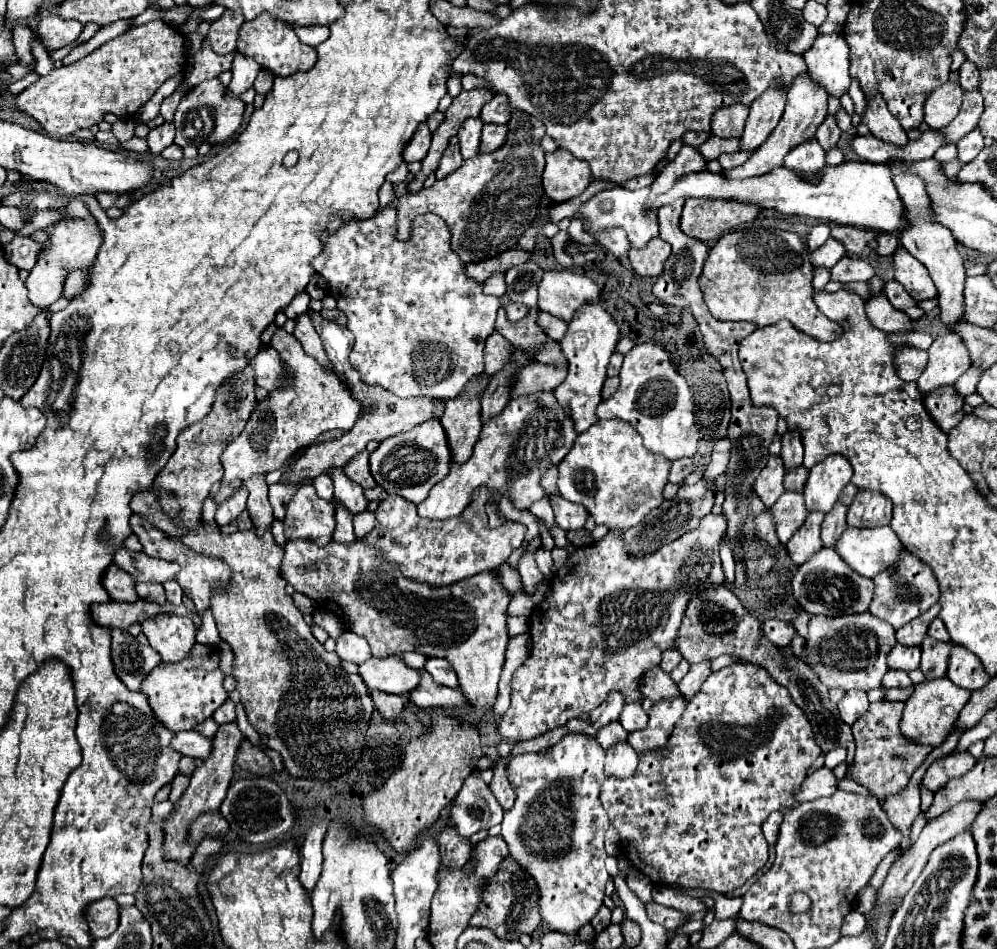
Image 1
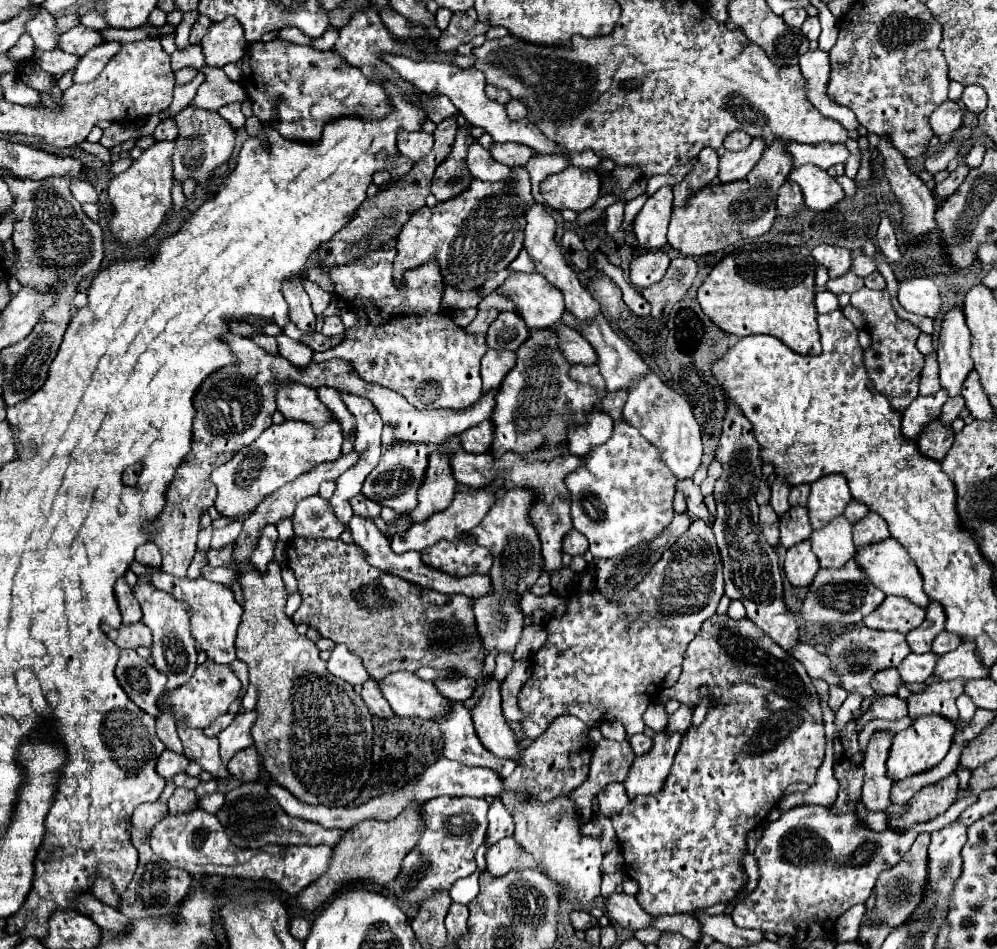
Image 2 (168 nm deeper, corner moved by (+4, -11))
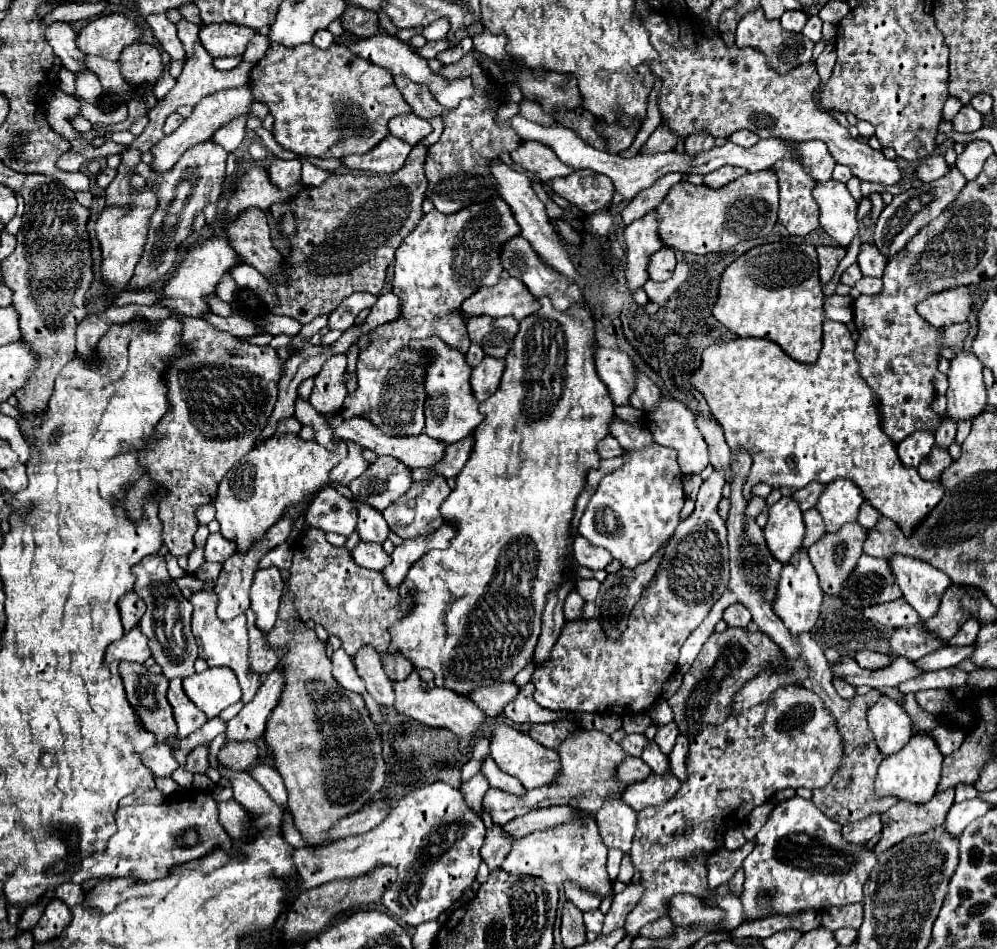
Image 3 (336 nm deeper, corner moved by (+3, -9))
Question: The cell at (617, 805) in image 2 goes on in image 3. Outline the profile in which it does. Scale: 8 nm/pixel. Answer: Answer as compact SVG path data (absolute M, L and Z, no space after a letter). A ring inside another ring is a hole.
M610 798L610 802L606 802L606 806L602 806L594 816L604 844L608 848L620 848L628 852L636 832L634 810L630 810L630 806L622 802L622 798Z

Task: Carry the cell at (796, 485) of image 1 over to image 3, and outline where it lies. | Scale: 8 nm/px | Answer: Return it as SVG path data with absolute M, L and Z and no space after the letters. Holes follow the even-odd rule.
M812 482L812 484L804 486L802 490L794 490L792 498L798 502L800 510L804 512L804 510L810 510L810 508L816 506L816 500L818 500L818 496L820 496L822 490L824 490L824 484L820 484L820 482Z

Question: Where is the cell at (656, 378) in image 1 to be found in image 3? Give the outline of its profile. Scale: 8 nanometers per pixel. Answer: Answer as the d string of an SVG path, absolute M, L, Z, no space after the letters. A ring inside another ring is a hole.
M660 396L660 402L646 412L646 426L654 438L654 442L662 444L662 446L670 446L678 452L678 464L682 474L700 474L710 462L708 462L708 448L706 442L696 426L696 418L694 414L688 410L688 406L676 398L664 398Z

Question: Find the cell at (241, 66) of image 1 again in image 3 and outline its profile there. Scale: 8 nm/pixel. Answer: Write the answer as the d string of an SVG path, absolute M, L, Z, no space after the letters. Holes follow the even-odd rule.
M244 114L242 118L234 118L234 122L228 122L226 126L222 126L220 130L214 132L214 142L218 142L220 146L224 146L228 152L234 152L236 146L242 142L244 132L246 132L246 122L248 116Z

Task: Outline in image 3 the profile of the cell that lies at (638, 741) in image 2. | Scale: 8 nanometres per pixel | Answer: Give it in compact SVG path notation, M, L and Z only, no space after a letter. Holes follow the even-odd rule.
M654 740L648 742L648 746L644 748L642 760L644 760L644 762L652 768L652 772L656 772L656 774L666 772L666 768L668 768L668 756L664 756L664 754L660 752L660 748L658 748L658 744L656 744Z

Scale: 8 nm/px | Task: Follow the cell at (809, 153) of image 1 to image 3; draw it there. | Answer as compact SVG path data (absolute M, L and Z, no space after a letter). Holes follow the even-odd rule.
M838 180L816 182L814 200L818 200L820 208L820 226L846 248L858 234L856 200L848 192L846 184Z

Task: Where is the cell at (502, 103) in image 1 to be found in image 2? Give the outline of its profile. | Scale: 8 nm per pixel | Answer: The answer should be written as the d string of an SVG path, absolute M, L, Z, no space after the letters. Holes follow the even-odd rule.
M511 100L505 108L509 112L509 118L513 118L513 120L519 120L519 118L525 118L527 116L527 106L521 104L519 100Z

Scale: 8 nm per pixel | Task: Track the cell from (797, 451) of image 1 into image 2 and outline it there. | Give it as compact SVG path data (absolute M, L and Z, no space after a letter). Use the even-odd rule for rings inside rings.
M777 478L777 480L773 482L773 486L771 486L771 500L769 500L769 504L773 506L773 510L777 512L777 516L781 516L781 514L785 514L787 510L791 510L789 502L787 502L789 490L791 490L791 488L789 488L787 484L783 484L781 478Z

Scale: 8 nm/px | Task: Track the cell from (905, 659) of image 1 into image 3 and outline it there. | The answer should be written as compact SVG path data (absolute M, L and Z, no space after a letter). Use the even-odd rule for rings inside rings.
M944 646L942 650L934 650L934 654L926 654L926 658L920 658L918 662L914 662L922 672L934 672L934 670L942 670L942 668L952 668L958 662L962 662L964 658L968 658L972 654L974 646Z

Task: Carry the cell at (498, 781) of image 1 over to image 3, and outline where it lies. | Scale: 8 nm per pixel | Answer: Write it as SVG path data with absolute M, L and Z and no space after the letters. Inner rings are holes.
M494 824L488 832L486 832L486 840L482 844L482 860L488 864L490 870L500 868L502 860L506 858L506 854L510 852L512 846L512 838L502 830L502 826Z

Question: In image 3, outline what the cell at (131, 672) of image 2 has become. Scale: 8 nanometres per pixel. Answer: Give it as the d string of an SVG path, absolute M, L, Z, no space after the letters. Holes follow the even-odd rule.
M120 662L120 676L124 680L128 702L134 706L142 726L146 726L146 730L154 732L158 742L164 742L170 734L176 734L176 722L174 722L170 704L166 700L168 678L164 674L152 674L146 664L136 664L136 662Z

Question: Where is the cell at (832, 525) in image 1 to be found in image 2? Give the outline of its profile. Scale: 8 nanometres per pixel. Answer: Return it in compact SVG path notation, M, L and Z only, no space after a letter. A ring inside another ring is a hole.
M839 516L825 528L813 532L811 546L821 568L841 568L855 556L851 534L853 524L845 516Z

